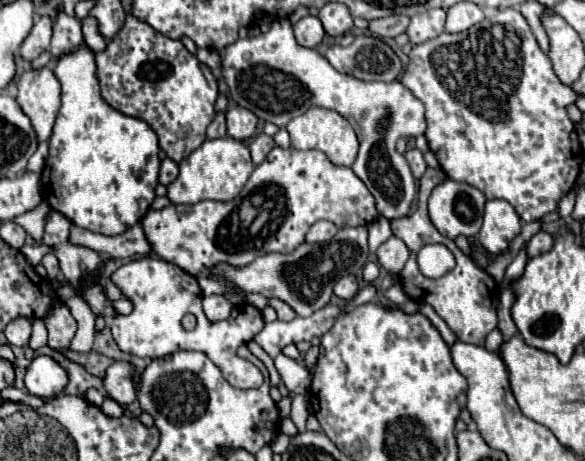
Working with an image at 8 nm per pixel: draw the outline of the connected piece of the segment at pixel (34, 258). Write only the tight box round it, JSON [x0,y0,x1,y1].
[20,245,52,265]

